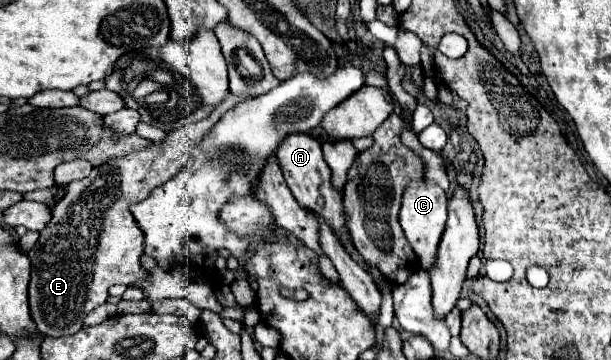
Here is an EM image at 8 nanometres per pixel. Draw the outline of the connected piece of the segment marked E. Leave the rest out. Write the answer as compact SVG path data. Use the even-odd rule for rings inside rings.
M228 93L226 99L218 107L214 107L214 111L206 119L170 131L162 143L150 143L146 149L132 151L124 157L112 157L110 161L94 167L82 181L72 181L66 187L66 195L52 209L50 223L40 233L38 243L28 251L28 257L32 261L32 279L28 285L30 315L40 333L44 333L46 337L74 335L82 329L84 317L108 299L108 289L112 285L124 283L130 287L148 277L148 271L140 263L140 257L144 253L144 233L142 229L138 229L130 207L148 197L154 187L166 183L172 175L176 175L188 163L188 149L196 147L202 141L202 137L220 121L218 117L246 99L248 97L244 95Z

